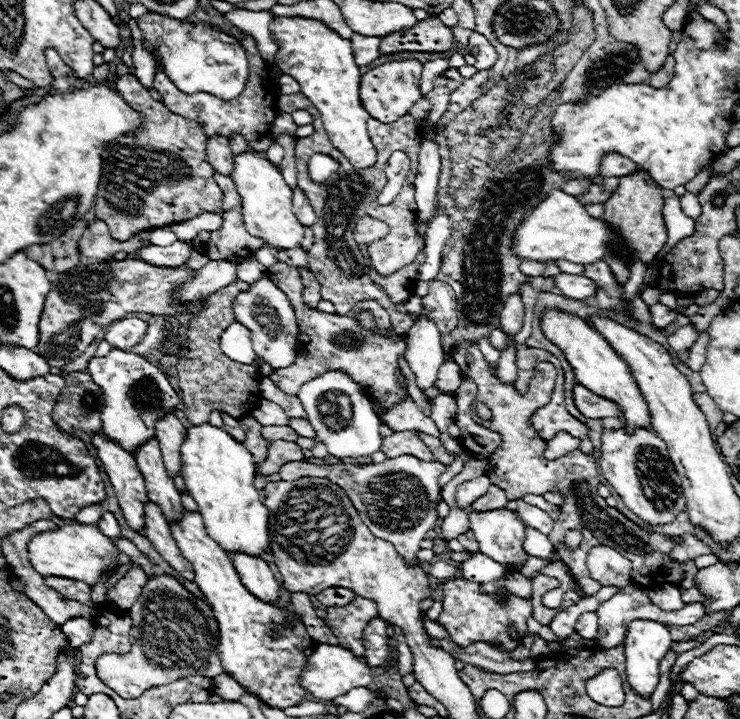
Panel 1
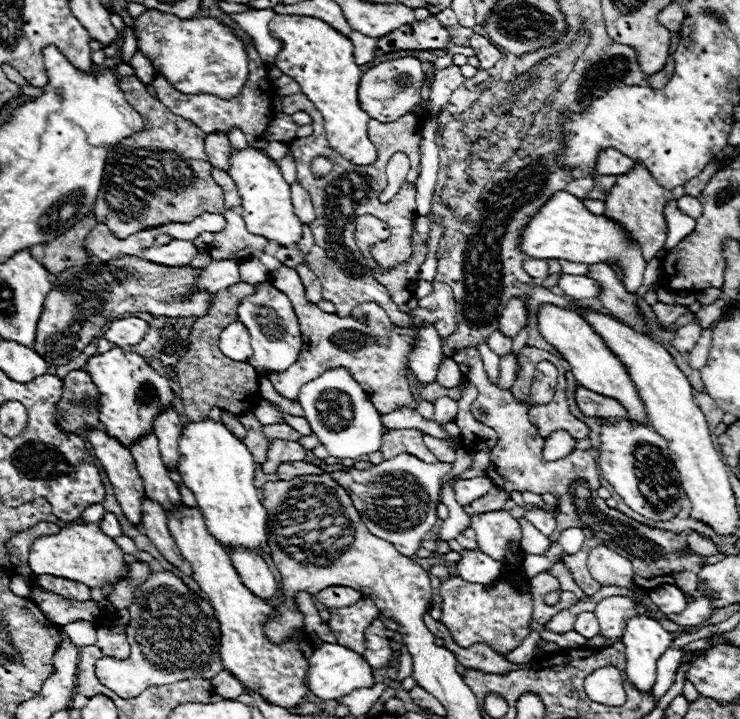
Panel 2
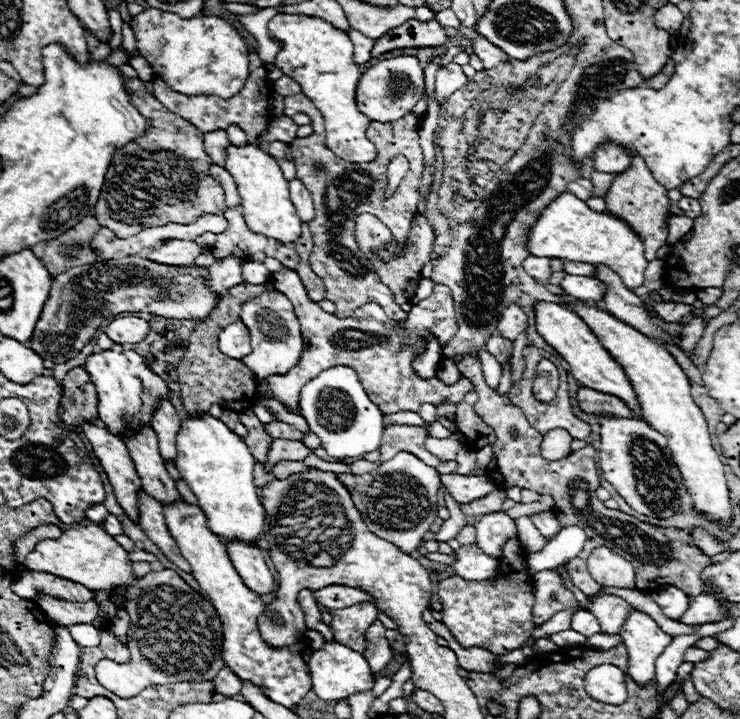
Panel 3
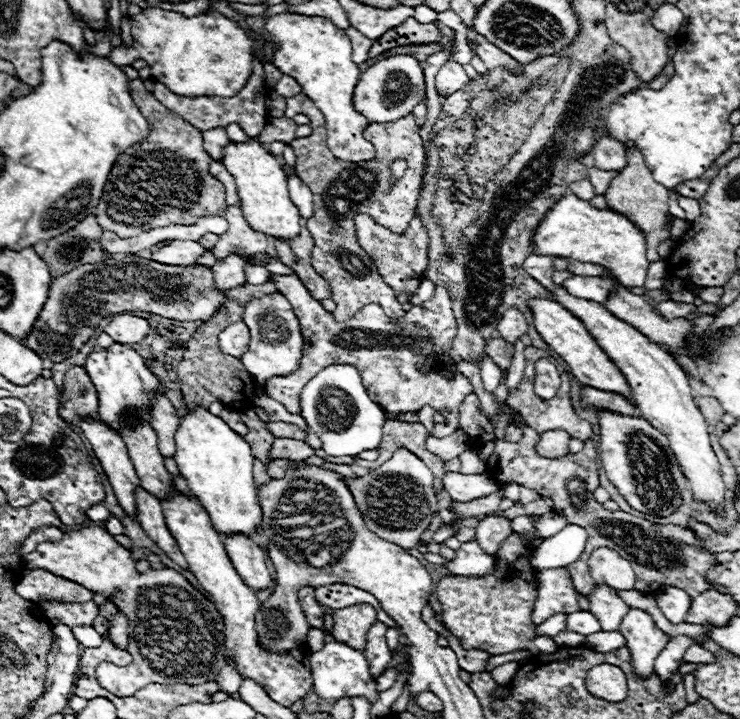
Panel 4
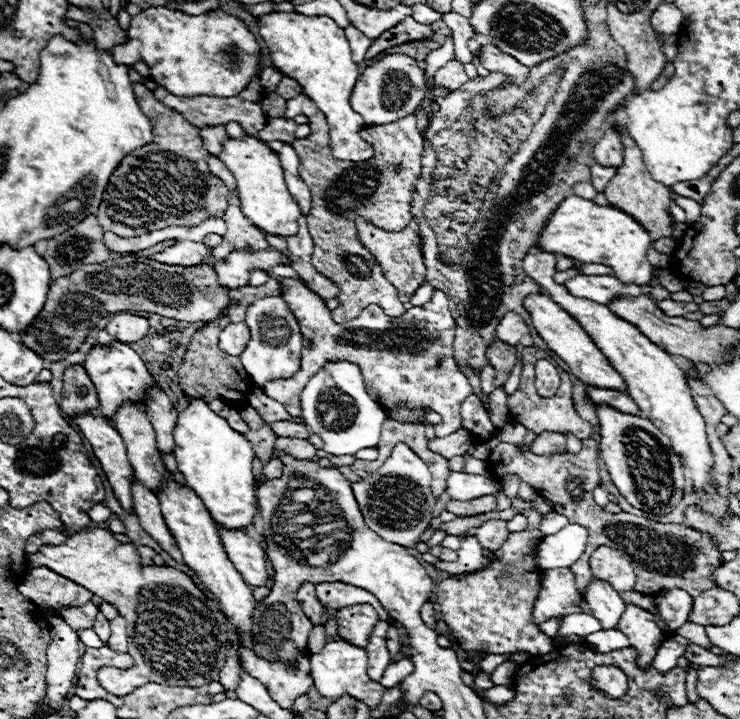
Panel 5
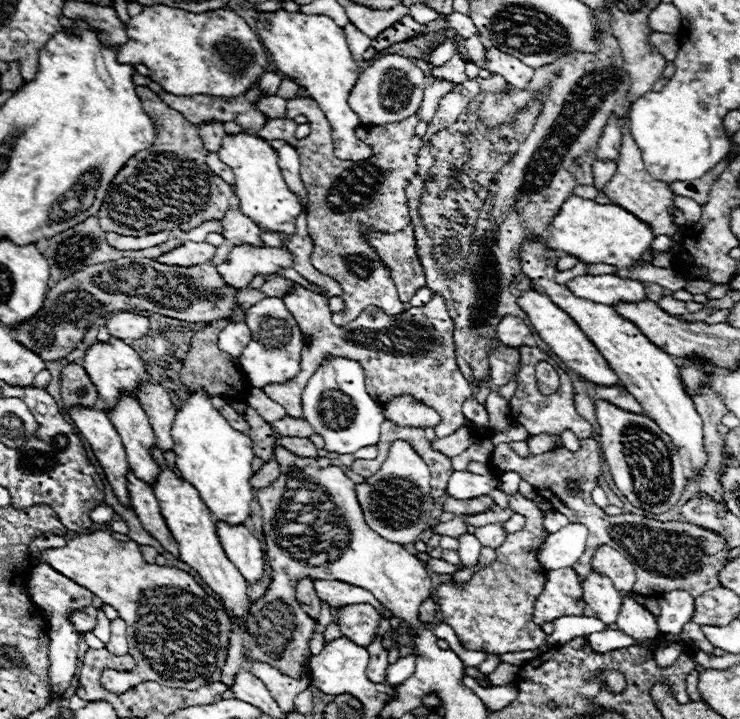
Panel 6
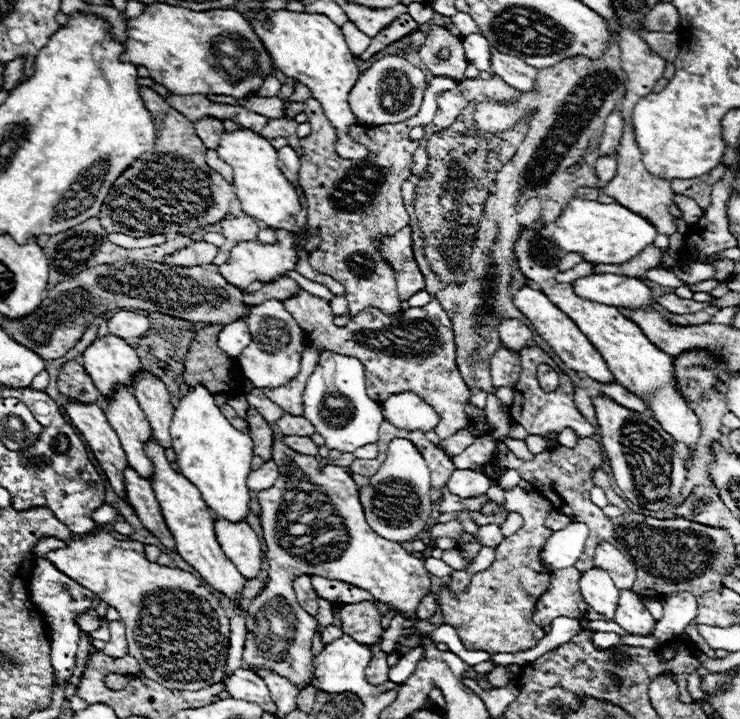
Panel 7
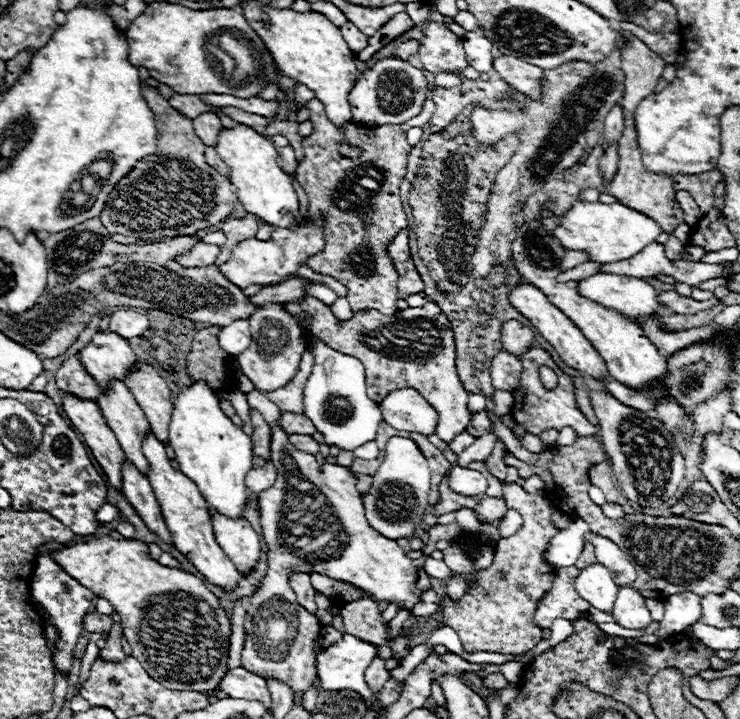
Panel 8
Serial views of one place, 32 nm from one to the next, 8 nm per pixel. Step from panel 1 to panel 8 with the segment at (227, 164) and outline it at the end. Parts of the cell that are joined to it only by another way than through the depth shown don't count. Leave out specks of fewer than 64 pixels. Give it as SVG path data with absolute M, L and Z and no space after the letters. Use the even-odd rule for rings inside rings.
M202 114L200 118L194 118L192 124L194 124L194 130L196 130L196 134L200 136L200 140L202 140L206 146L216 148L216 144L218 144L218 134L220 134L220 130L222 130L220 118L214 116L214 114Z

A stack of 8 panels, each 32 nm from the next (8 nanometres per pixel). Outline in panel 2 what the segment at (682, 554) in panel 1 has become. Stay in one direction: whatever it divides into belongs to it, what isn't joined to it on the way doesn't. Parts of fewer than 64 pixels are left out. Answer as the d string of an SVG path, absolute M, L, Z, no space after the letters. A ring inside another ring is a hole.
M692 532L692 534L688 536L686 544L688 544L688 548L690 548L694 554L698 554L698 556L712 556L712 554L716 554L716 546L714 546L710 540L706 540L706 538L702 538L700 534L696 534L696 532Z

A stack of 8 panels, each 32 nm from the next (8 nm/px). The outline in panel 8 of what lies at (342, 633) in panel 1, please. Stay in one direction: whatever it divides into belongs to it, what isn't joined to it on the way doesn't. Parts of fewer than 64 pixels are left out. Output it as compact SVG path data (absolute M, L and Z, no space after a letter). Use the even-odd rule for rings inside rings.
M364 598L358 602L350 602L340 610L340 616L346 634L352 634L376 646L382 646L386 642L388 626L382 624L382 616L374 600Z

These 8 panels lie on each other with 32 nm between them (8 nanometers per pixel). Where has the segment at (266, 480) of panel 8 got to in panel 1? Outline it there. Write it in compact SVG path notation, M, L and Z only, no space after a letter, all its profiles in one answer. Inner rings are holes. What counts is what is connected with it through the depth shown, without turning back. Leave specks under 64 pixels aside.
M398 456L388 458L382 464L310 464L310 462L288 462L280 468L282 480L296 480L302 476L310 478L328 478L338 484L348 498L352 500L354 508L358 510L362 522L376 534L394 544L396 552L410 564L418 566L416 552L420 550L420 542L424 540L426 532L434 528L438 518L436 506L440 498L438 476L448 466L440 466L436 462L424 462L414 456Z

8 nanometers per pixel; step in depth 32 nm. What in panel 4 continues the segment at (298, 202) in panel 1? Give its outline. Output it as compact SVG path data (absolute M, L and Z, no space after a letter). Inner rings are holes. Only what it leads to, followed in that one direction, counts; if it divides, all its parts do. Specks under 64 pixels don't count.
M292 176L292 178L288 178L288 190L290 190L292 202L296 202L296 208L298 208L300 216L304 220L312 218L312 214L314 214L314 208L312 208L312 192L304 186L304 182L298 176Z

